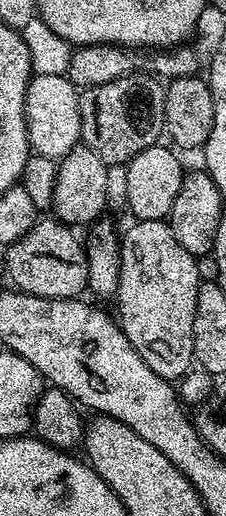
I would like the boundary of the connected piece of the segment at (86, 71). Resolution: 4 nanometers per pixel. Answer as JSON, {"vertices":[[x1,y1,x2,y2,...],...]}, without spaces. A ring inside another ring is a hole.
{"vertices":[[101,43,87,47,74,47,70,52,70,61,65,76,73,81,75,87,89,89,108,85,108,81,116,81,120,77,135,73,153,73,158,77,166,75,165,77,175,79,193,75,198,70,198,55,190,48,190,45,179,45,173,49,158,49,153,53,143,53,138,49,112,47]]}

